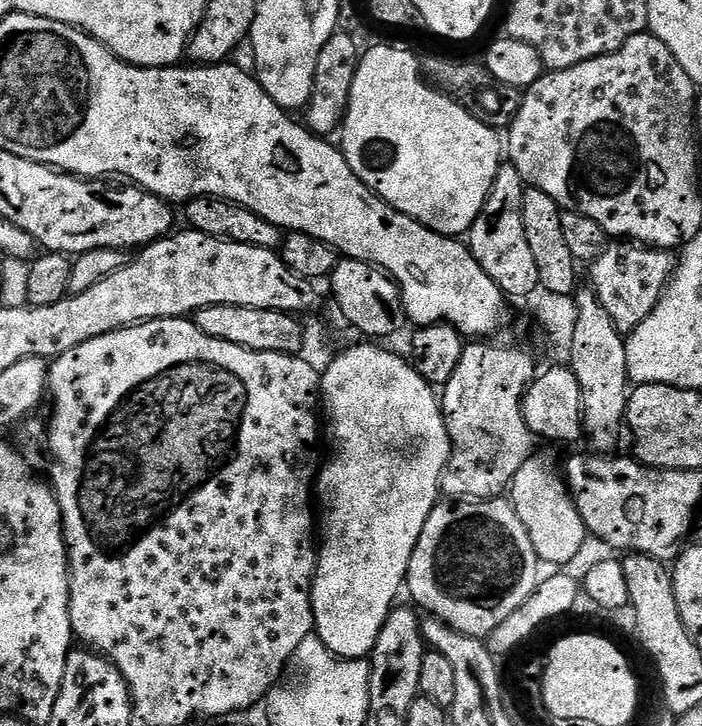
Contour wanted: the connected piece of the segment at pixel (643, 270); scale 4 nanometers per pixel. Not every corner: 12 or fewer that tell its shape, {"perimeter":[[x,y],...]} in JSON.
{"perimeter":[[612,242],[591,288],[625,334],[658,306],[678,260]]}

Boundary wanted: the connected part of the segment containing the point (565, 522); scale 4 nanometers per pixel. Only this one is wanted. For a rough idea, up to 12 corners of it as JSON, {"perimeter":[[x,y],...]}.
{"perimeter":[[529,455],[510,499],[545,565],[568,564],[590,533],[565,477]]}

